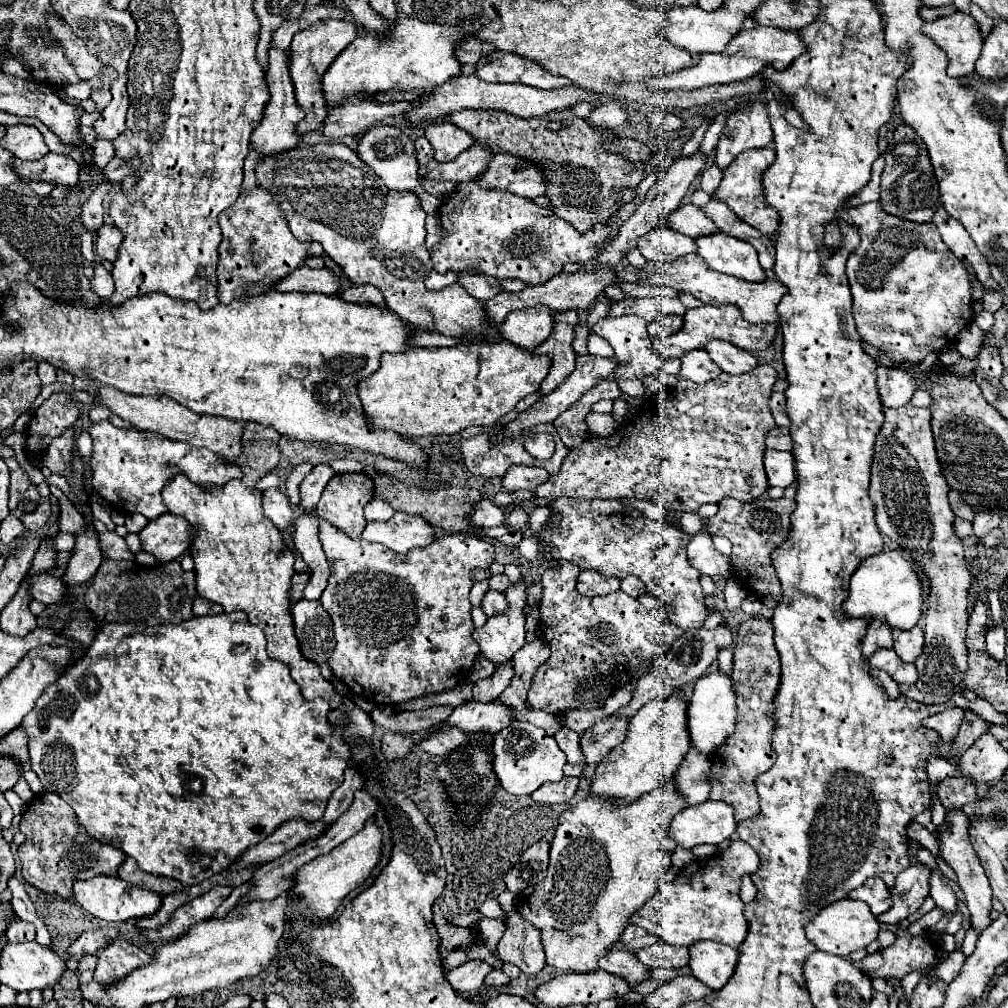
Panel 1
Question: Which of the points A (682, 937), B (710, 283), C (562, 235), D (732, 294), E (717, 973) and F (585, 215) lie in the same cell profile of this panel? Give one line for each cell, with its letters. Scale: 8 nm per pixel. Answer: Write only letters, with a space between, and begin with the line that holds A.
A
B D
C
E
F

